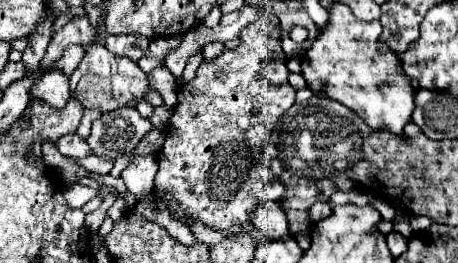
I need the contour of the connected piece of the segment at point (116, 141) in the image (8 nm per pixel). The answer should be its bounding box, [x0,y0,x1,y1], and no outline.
[87,108,151,160]

